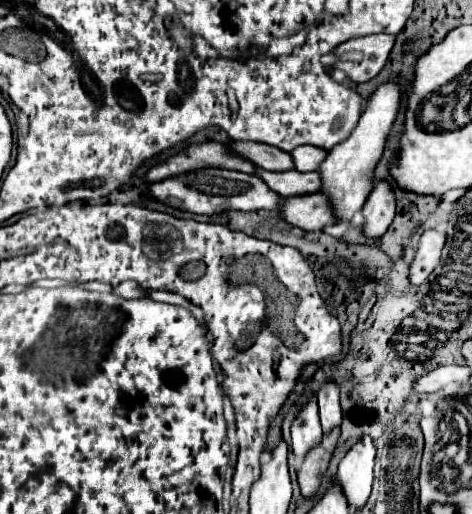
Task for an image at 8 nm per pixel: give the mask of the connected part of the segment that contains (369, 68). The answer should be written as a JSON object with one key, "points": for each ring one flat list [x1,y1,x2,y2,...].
{"points":[[366,35,350,39,336,47,338,61,334,69,342,69,352,81,364,83,380,73,394,45,394,35]]}

